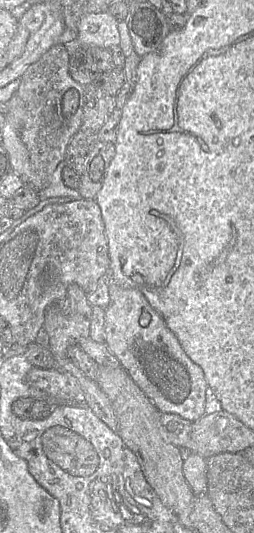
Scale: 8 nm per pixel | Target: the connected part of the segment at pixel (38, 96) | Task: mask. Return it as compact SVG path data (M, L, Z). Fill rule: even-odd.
M57 43L42 57L31 64L19 78L16 91L26 106L26 120L21 139L28 152L32 172L28 179L22 179L41 191L48 187L58 164L63 161L67 145L80 130L85 105L85 88L69 73L69 53L64 44Z

